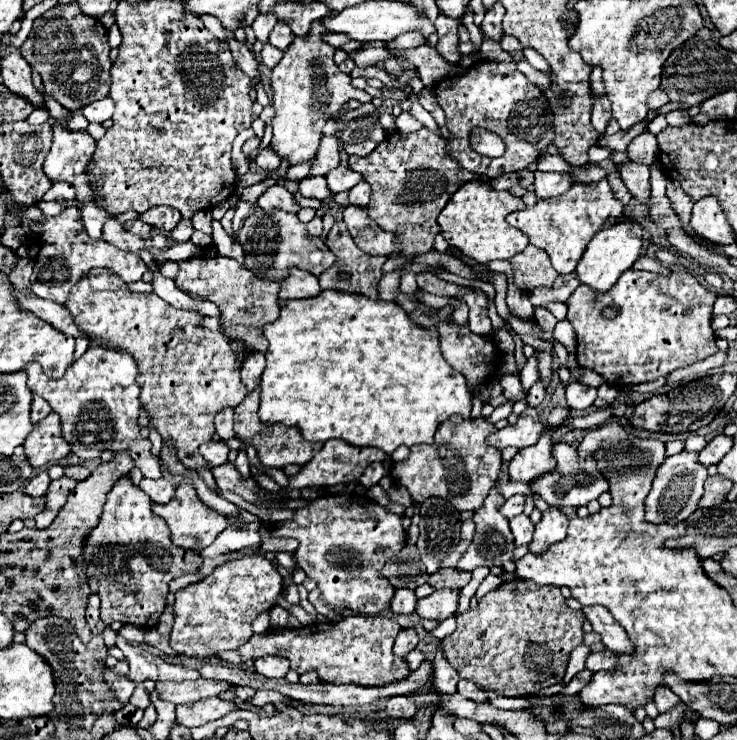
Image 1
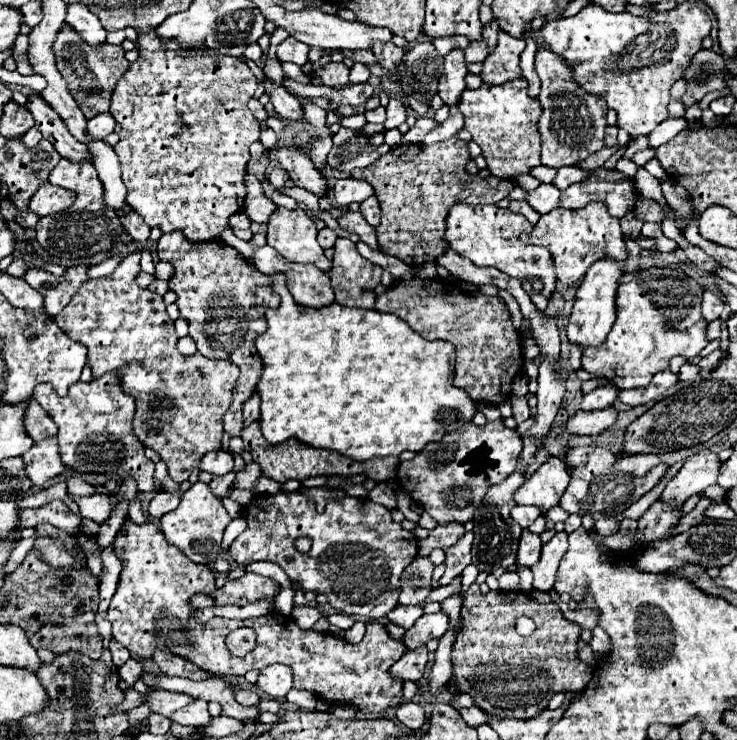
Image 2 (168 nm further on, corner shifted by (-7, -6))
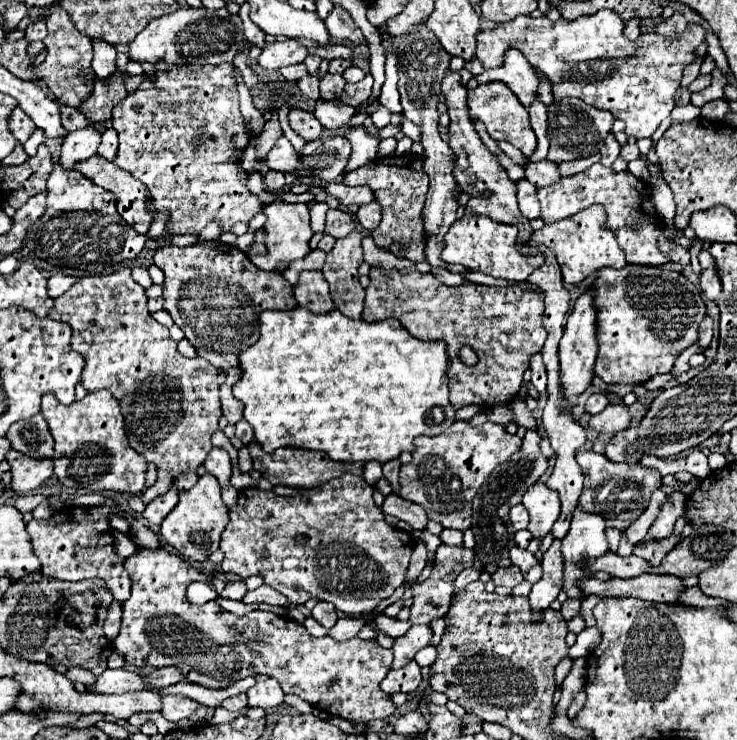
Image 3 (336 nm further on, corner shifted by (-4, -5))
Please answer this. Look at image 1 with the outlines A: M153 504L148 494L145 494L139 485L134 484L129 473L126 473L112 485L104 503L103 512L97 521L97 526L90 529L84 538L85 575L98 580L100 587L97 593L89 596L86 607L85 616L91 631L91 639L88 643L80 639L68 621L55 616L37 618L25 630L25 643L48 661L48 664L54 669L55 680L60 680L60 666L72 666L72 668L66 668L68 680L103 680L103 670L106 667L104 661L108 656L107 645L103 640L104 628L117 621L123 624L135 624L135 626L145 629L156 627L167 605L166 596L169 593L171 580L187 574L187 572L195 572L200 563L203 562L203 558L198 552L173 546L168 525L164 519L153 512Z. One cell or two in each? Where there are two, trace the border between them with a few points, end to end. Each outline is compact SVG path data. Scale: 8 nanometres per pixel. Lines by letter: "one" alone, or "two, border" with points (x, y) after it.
A: two, border (97, 593), (96, 595), (100, 601), (98, 615), (107, 624)

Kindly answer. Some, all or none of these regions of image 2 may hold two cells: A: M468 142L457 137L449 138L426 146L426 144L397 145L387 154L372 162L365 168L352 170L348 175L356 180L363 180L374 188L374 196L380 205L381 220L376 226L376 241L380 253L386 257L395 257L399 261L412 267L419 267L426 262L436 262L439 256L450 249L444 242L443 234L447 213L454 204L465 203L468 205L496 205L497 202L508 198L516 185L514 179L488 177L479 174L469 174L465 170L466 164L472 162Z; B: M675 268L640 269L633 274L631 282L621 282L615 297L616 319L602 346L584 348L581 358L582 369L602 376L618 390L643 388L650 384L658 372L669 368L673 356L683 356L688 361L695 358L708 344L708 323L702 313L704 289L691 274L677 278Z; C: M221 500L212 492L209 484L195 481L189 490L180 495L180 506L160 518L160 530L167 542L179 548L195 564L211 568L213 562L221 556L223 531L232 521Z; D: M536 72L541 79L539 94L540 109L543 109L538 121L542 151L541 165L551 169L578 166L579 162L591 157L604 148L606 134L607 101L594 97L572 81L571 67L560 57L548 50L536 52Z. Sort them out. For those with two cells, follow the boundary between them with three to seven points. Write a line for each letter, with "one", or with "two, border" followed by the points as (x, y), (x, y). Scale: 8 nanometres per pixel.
A: one
B: one
C: one
D: one

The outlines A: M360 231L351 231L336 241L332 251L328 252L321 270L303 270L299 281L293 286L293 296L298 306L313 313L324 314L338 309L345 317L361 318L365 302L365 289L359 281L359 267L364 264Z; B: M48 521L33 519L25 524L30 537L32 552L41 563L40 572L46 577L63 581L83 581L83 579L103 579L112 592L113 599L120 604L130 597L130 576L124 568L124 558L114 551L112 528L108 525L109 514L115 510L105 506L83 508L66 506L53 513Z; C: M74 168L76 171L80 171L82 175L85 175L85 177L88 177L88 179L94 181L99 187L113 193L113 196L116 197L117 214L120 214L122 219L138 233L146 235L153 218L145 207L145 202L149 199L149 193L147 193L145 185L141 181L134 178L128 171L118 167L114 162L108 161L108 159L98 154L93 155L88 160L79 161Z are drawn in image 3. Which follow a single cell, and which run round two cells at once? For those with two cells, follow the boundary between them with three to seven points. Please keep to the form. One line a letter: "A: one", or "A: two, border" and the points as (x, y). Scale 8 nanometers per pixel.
A: two, border (321, 269), (323, 279), (328, 285), (328, 292), (335, 307)
B: one
C: one

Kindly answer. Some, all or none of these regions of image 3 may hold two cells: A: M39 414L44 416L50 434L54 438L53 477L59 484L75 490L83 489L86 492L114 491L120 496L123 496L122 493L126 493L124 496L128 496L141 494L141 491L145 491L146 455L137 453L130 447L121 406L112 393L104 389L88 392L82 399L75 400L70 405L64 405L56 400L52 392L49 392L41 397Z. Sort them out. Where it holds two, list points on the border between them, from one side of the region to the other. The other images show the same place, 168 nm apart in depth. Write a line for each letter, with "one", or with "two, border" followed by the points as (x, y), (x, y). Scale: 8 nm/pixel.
A: one

